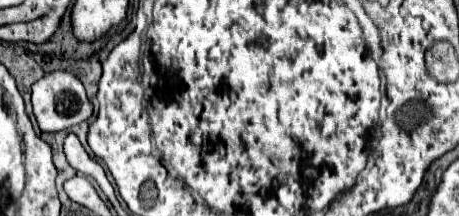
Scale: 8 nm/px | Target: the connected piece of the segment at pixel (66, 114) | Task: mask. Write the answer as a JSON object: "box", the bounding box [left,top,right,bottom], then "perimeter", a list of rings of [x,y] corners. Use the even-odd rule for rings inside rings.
{"box":[33,72,93,132],"perimeter":[[[51,72],[33,84],[33,112],[43,132],[57,132],[81,124],[93,116],[93,106],[81,80],[71,72]]]}

